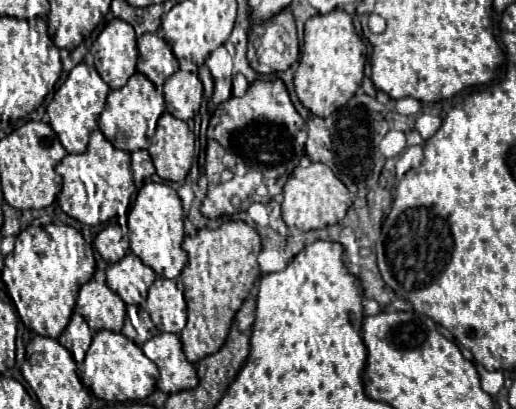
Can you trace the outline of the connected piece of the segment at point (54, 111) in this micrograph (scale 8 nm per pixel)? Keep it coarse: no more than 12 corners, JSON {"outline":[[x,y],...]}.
{"outline":[[78,63],[48,105],[68,153],[84,153],[110,87]]}

